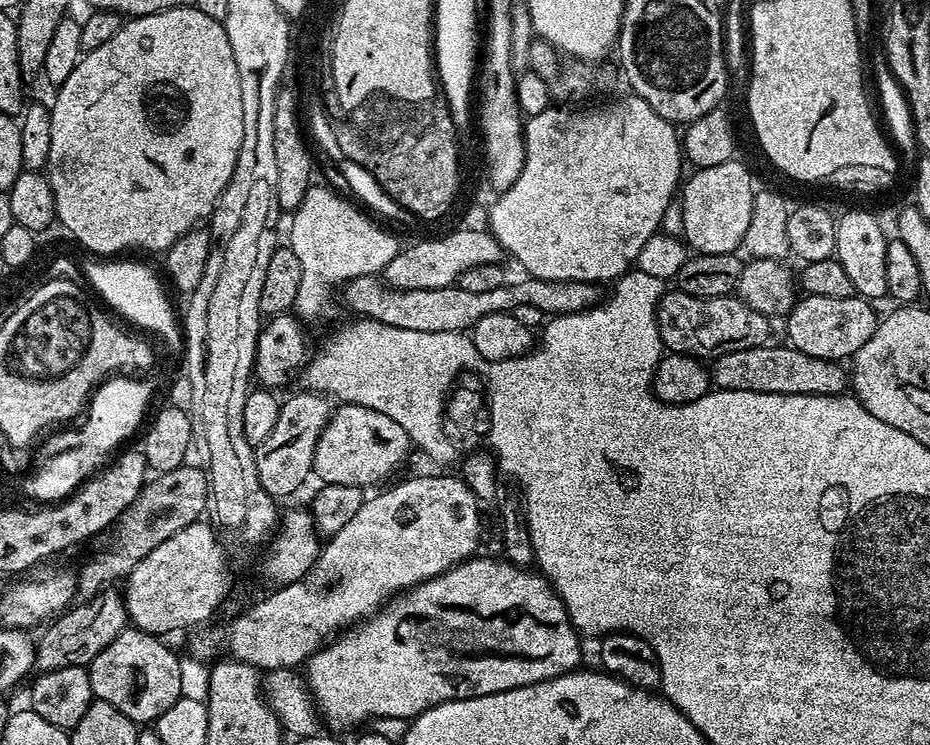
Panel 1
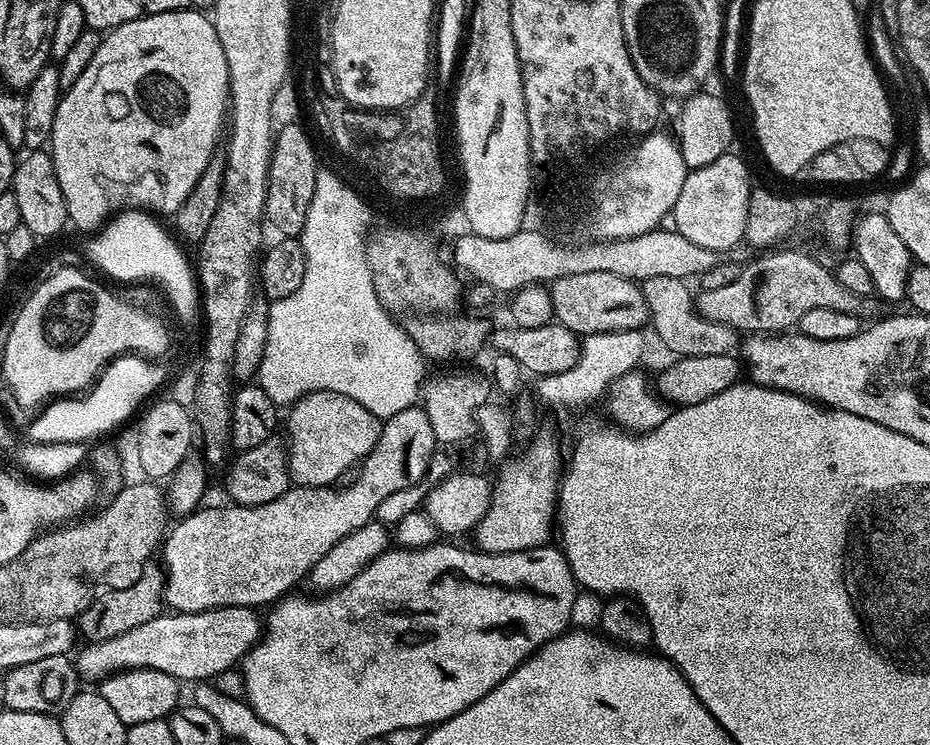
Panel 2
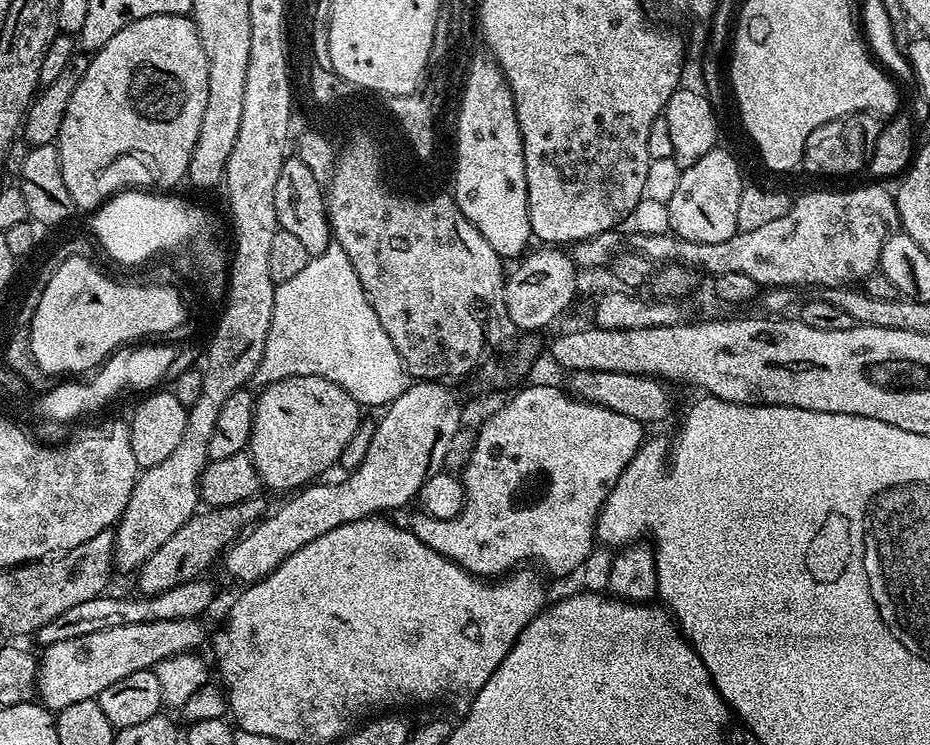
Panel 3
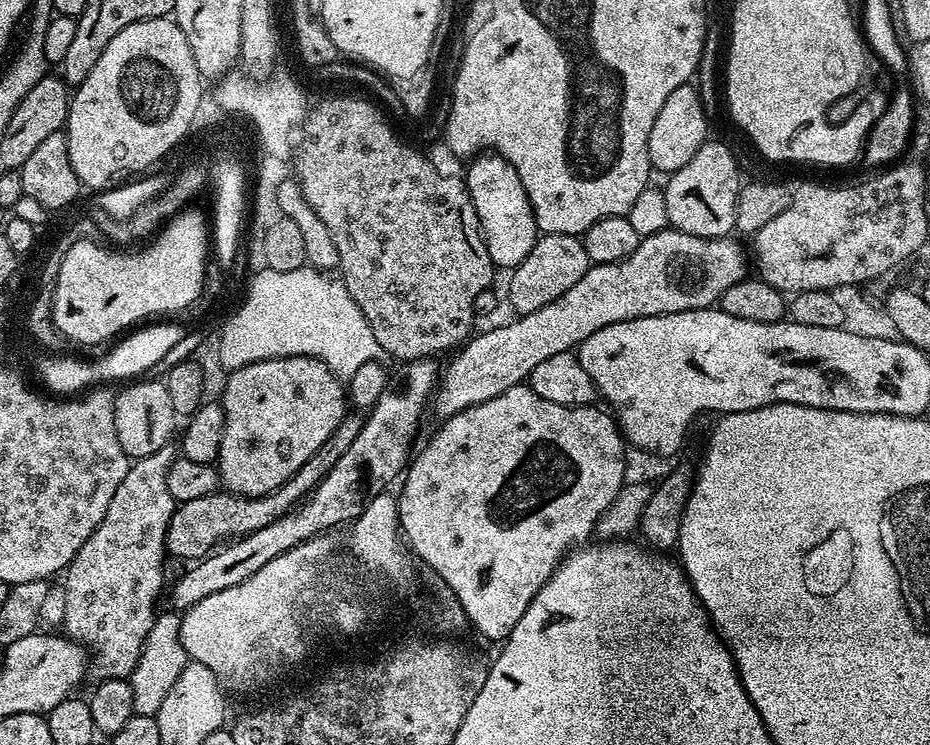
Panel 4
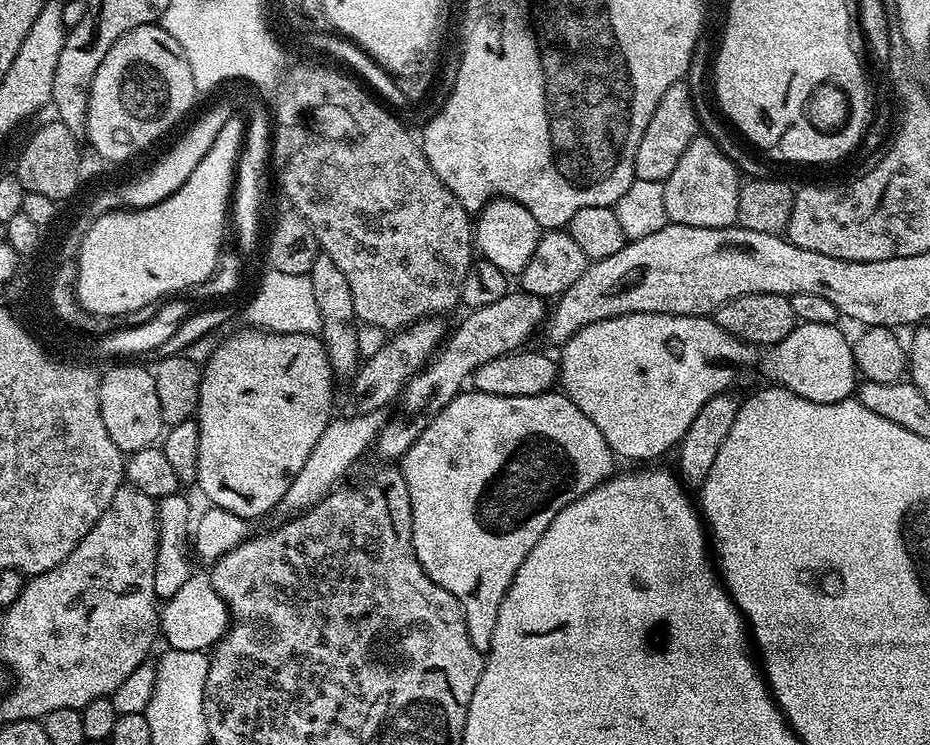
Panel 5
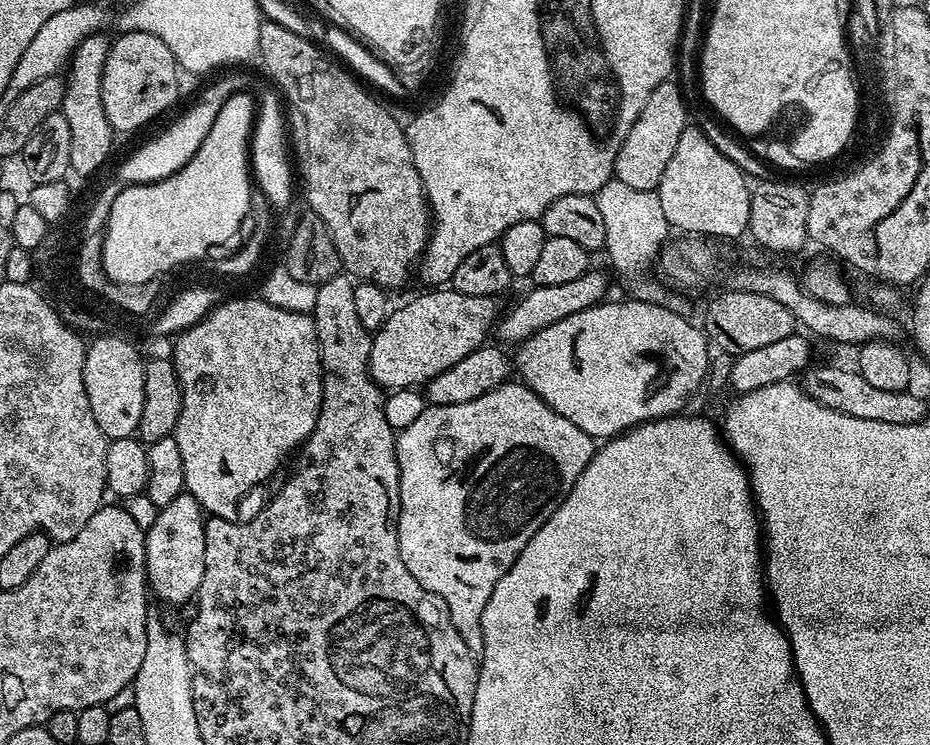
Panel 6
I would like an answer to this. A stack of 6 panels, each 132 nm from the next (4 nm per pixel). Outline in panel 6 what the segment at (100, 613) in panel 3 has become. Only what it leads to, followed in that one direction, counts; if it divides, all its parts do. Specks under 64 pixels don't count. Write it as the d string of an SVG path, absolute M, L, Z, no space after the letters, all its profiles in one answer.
M589 270L582 278L574 278L559 286L532 286L529 292L501 315L495 329L495 335L505 340L505 345L519 346L538 330L546 330L546 326L554 326L554 322L562 322L562 318L570 318L570 314L578 314L578 310L593 308L609 295L608 276L604 272Z

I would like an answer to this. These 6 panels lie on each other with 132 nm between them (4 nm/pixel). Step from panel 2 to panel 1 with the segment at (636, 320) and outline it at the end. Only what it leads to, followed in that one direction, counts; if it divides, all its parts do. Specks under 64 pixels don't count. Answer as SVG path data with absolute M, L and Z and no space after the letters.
M379 275L356 276L353 280L345 280L342 285L344 300L357 317L377 320L386 326L394 326L402 330L422 330L437 332L468 332L486 314L513 312L518 306L538 306L549 317L565 316L581 312L584 308L593 308L598 303L597 285L586 282L550 282L549 280L533 280L523 278L517 284L506 282L498 286L498 290L489 290L474 294L470 290L462 290L459 286L439 288L438 290L398 290L382 286Z

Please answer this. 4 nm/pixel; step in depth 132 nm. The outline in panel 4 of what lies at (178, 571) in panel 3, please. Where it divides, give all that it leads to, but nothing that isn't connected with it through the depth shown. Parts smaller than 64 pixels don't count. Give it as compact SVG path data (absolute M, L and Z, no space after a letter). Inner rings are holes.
M349 411L342 418L338 430L318 446L318 450L282 486L278 486L270 494L261 496L234 496L227 490L217 490L209 494L206 498L194 498L183 501L177 507L175 514L170 518L168 527L168 542L166 552L169 557L177 556L184 562L195 562L208 555L221 542L231 541L233 538L248 536L252 532L262 530L270 526L270 522L278 522L297 507L301 502L308 499L312 492L334 466L338 466L338 458L346 454L346 450L354 438L358 438L358 430L362 430L365 417L359 411ZM220 540L220 541L219 541Z

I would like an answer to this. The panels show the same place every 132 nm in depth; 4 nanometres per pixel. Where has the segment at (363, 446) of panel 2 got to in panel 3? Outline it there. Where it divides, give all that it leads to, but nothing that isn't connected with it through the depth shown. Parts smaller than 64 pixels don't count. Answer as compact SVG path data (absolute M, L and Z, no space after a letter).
M291 376L263 385L259 392L246 451L265 489L288 494L323 477L320 475L327 468L339 465L342 450L362 421L362 405L350 398L342 386L317 376Z

